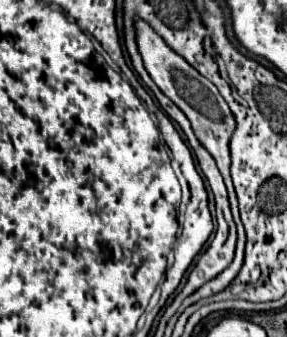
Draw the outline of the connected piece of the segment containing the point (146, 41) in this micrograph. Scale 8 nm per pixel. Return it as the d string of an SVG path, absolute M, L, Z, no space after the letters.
M134 16L134 30L136 30L136 44L138 44L138 52L142 56L144 68L150 74L150 78L154 80L154 84L188 116L194 134L198 136L198 140L202 142L202 146L212 154L212 158L218 164L218 170L222 176L228 176L230 172L230 136L234 130L234 116L228 108L228 104L222 100L218 88L206 80L200 72L196 72L180 54L176 54L154 30L148 22L144 22L142 18Z

